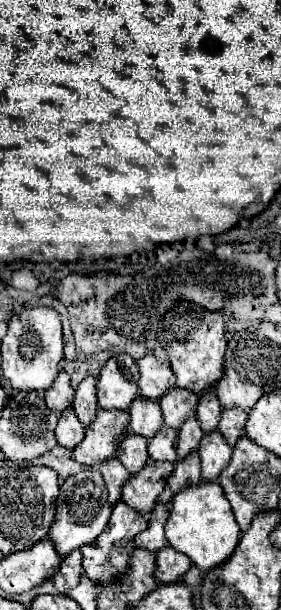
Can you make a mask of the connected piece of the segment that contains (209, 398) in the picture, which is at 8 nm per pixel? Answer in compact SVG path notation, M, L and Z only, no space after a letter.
M206 388L200 396L200 404L198 404L198 410L196 410L196 418L202 424L204 432L210 432L218 426L220 412L222 412L222 406L220 406L216 394L214 394L214 388Z

